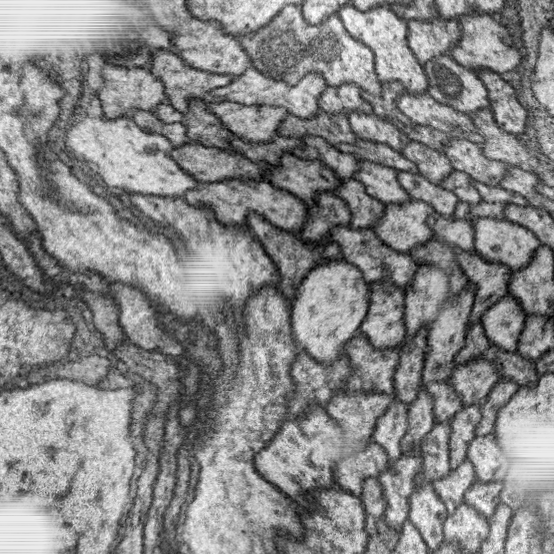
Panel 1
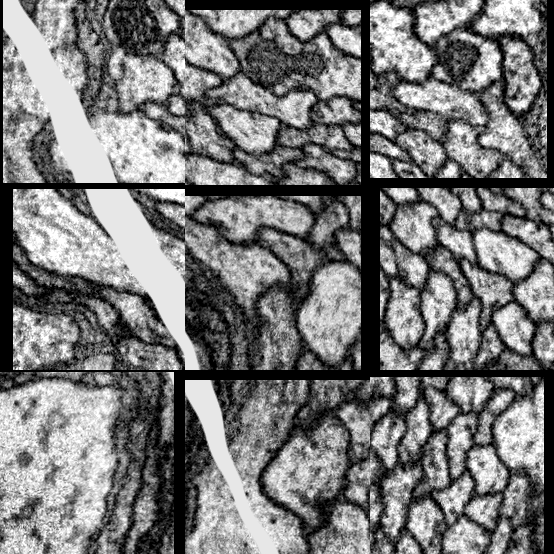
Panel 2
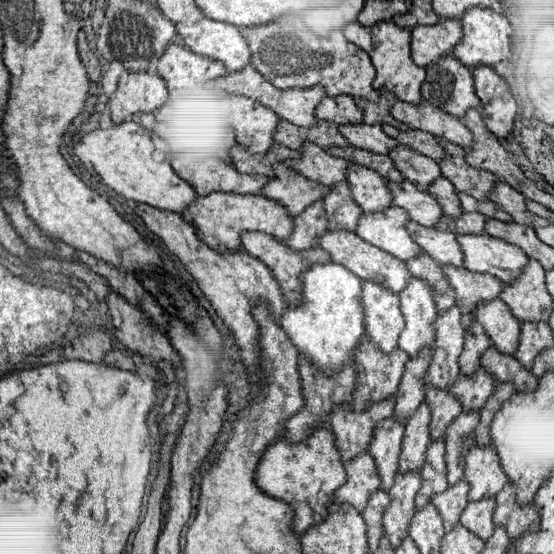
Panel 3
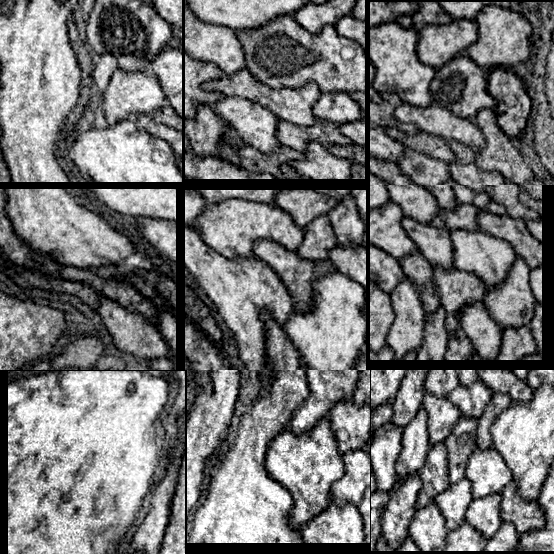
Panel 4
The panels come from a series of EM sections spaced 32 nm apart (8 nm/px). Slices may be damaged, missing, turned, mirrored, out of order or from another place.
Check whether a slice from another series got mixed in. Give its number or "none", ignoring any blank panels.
none

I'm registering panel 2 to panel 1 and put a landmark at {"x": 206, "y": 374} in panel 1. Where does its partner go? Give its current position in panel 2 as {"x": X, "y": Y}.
{"x": 212, "y": 363}

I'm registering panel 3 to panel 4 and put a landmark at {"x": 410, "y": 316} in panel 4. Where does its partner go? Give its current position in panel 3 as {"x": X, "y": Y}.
{"x": 423, "y": 318}

